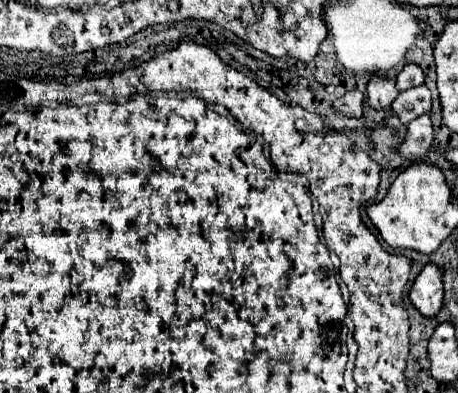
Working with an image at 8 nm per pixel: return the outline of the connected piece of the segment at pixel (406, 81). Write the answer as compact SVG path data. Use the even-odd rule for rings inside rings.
M410 63L406 65L400 75L396 77L396 87L398 91L404 91L404 89L410 89L412 85L422 85L424 83L424 73L422 69L416 65L416 63Z

